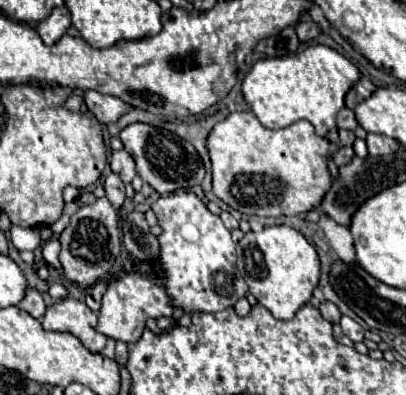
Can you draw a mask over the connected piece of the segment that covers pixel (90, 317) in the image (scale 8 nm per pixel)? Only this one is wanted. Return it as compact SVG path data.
M68 297L46 309L42 325L46 331L72 333L88 351L100 353L106 345L106 337L96 331L96 319L96 313L92 313L84 301Z

